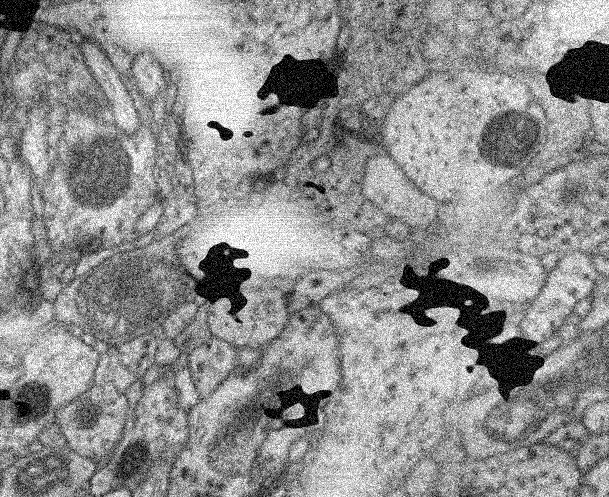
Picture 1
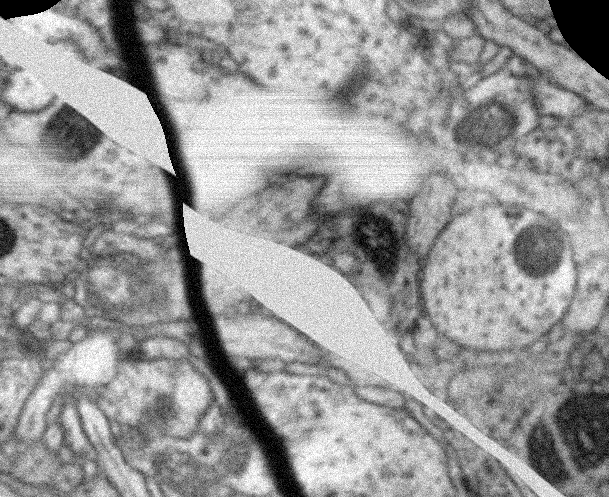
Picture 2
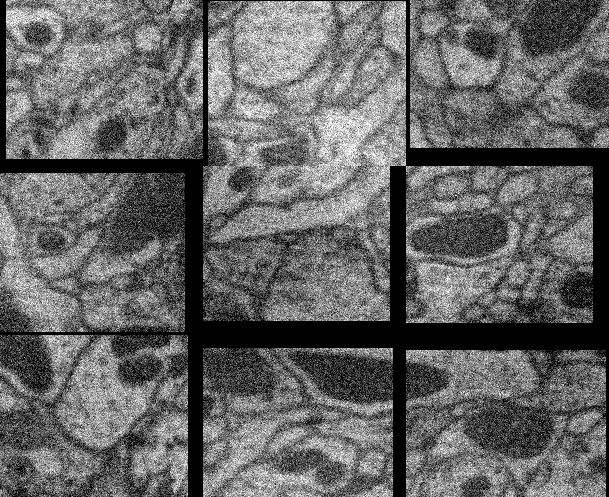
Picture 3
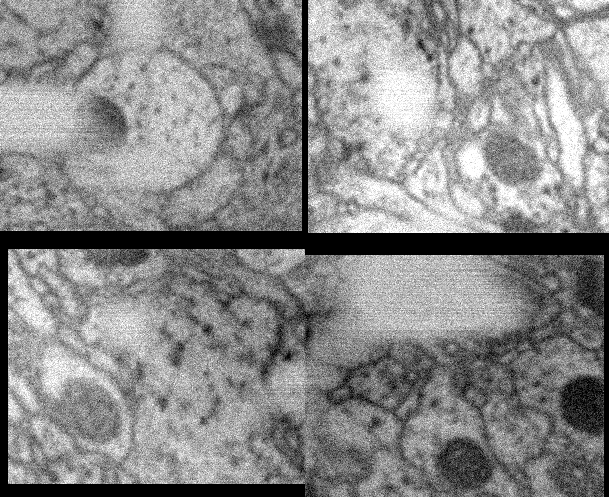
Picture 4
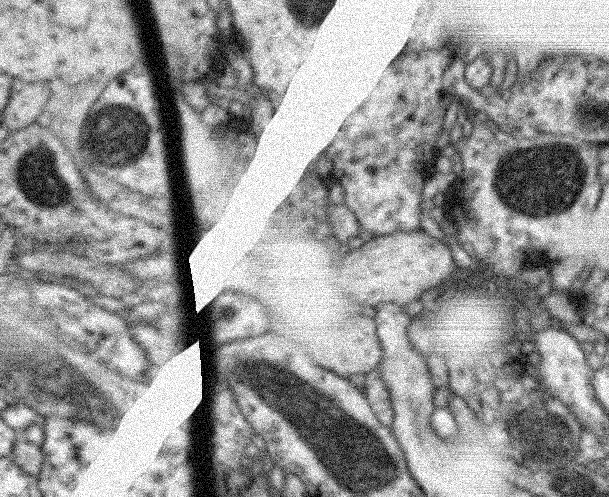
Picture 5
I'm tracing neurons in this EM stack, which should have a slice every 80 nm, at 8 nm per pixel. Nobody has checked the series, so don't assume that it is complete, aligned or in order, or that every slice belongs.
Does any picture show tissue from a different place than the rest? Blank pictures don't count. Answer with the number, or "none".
3

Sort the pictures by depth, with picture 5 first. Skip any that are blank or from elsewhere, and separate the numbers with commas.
5, 1, 4, 2

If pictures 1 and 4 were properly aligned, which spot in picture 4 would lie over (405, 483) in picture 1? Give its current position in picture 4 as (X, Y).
(185, 474)

